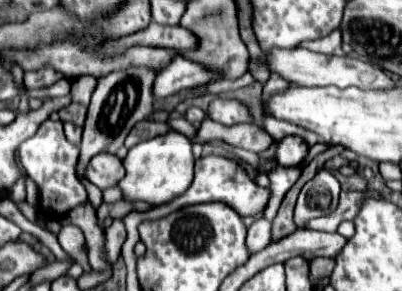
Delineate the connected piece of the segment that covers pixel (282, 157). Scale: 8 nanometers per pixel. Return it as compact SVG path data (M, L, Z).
M290 135L290 137L276 141L276 161L278 161L278 165L284 165L284 167L300 165L302 159L306 157L306 153L308 153L308 147L306 147L302 137Z

